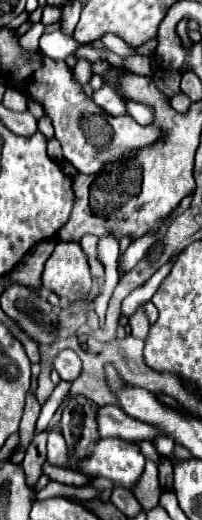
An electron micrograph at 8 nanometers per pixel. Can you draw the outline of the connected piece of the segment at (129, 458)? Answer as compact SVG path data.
M119 437L101 439L89 459L81 463L79 471L91 471L101 477L109 477L117 487L131 489L145 467L145 457L137 445L125 443Z

